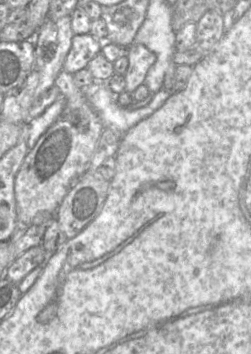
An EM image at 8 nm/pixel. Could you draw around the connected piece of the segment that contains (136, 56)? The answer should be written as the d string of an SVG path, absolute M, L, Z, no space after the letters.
M133 43L127 49L127 57L129 65L124 75L125 91L133 93L144 84L148 70L156 62L156 55L143 44Z

